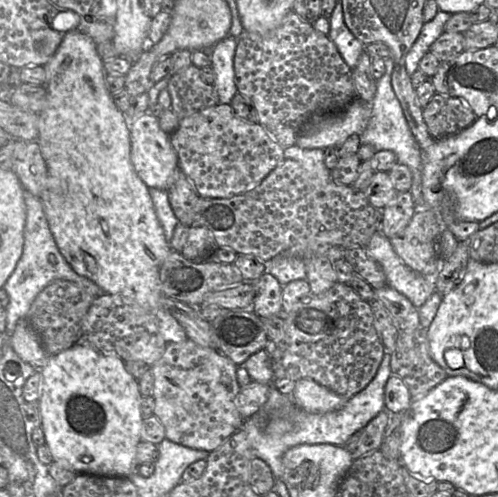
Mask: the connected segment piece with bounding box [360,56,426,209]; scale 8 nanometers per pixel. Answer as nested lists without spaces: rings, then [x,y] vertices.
[[[391,56],[383,59],[385,73],[377,80],[376,94],[371,103],[372,114],[366,129],[360,134],[360,144],[371,145],[376,151],[390,150],[394,152],[398,162],[408,166],[412,172],[412,185],[409,192],[412,195],[416,209],[426,208],[422,194],[422,151],[411,133],[401,104],[392,88],[391,77],[395,62]]]

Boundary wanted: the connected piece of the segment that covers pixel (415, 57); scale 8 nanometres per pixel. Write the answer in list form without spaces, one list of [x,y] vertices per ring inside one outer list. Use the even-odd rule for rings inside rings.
[[[439,10],[436,16],[429,22],[425,22],[419,36],[409,50],[405,59],[405,67],[411,77],[419,69],[419,63],[423,56],[429,52],[430,46],[444,32],[444,27],[451,14]]]

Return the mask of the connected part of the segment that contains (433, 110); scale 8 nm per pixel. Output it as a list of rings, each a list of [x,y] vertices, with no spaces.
[[[438,93],[423,108],[422,114],[428,132],[435,140],[460,133],[477,118],[464,100]]]

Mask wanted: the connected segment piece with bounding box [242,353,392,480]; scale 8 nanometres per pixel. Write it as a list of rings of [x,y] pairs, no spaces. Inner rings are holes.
[[[385,353],[377,372],[369,384],[348,398],[337,410],[327,413],[308,413],[294,404],[291,395],[280,393],[270,385],[269,396],[260,411],[245,420],[242,429],[246,432],[253,456],[264,460],[272,470],[275,480],[282,480],[284,453],[300,444],[332,444],[343,446],[348,438],[363,429],[380,411],[385,409],[384,390],[390,369],[390,354]]]

